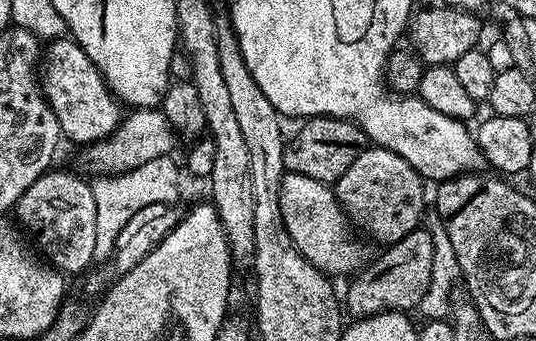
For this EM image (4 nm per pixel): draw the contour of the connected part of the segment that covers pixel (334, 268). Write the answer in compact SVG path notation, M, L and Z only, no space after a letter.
M286 172L280 183L278 198L280 213L284 215L284 227L288 227L288 235L292 235L296 251L300 251L308 263L334 279L339 279L345 273L357 274L367 264L366 245L350 234L352 222L338 202L337 192L327 182Z

